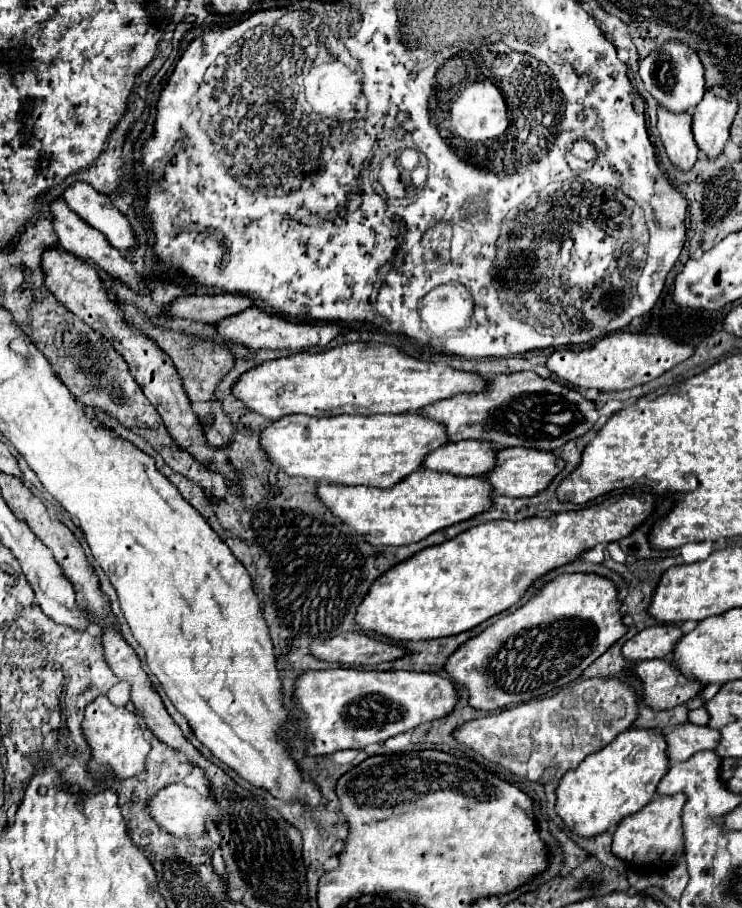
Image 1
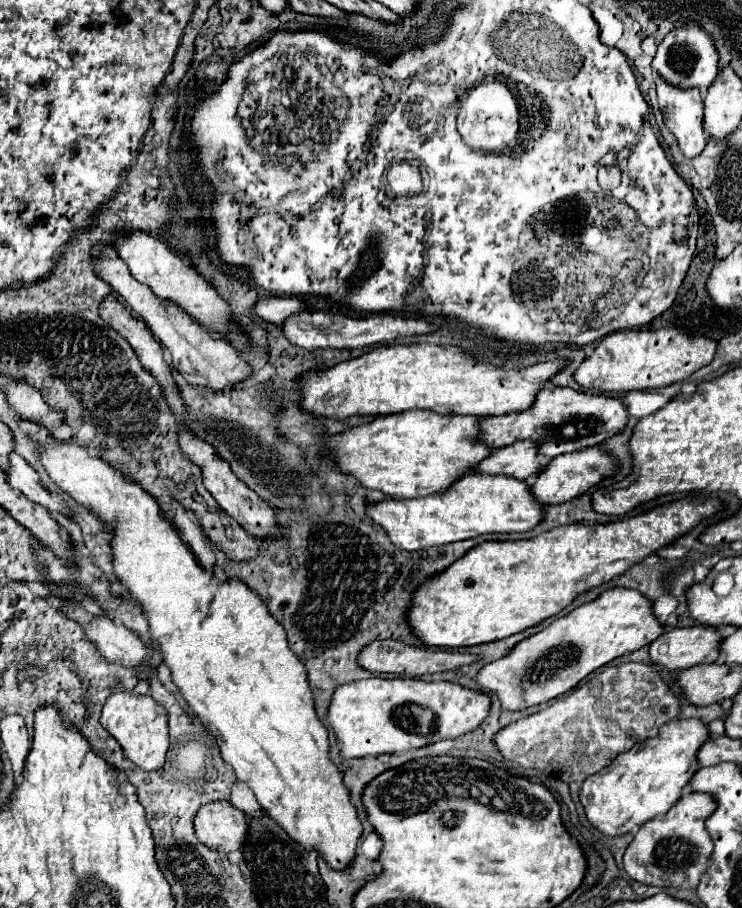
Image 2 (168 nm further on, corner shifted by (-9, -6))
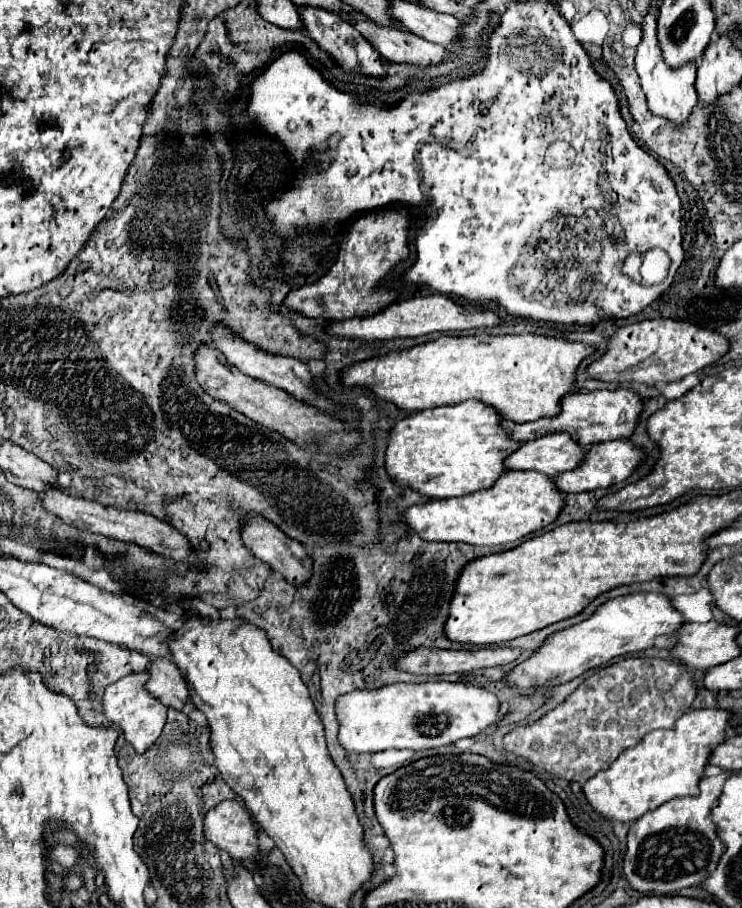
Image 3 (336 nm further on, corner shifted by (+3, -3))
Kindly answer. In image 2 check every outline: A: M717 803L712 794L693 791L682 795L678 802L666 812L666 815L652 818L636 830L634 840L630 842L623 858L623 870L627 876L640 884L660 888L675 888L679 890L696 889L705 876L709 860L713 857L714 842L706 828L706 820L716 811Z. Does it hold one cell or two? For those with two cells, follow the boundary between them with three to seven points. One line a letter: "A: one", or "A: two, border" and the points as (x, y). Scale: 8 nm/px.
A: one

